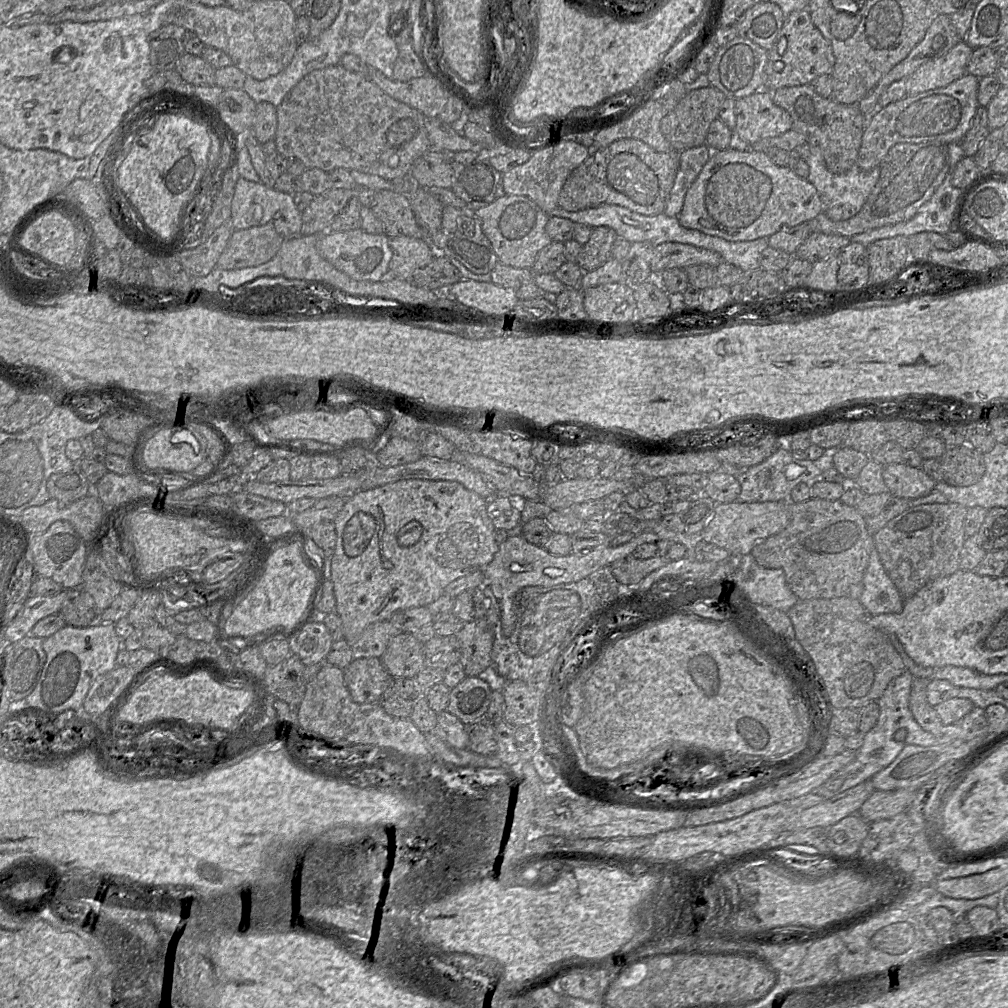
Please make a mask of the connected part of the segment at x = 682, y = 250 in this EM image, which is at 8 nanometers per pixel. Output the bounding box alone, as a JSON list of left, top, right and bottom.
[651,242,723,277]

